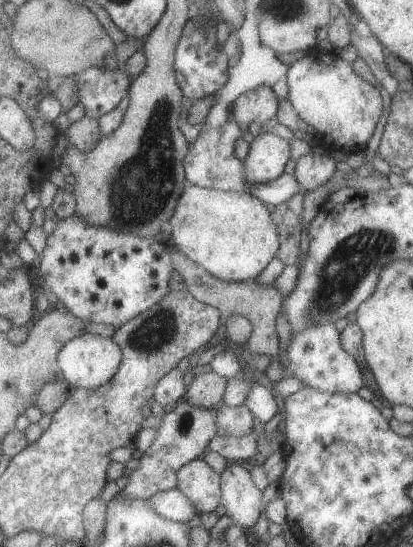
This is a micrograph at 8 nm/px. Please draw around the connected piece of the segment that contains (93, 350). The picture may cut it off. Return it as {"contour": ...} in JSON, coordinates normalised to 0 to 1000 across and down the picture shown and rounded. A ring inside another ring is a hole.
{"contour":[[[203,609],[199,616],[189,616],[157,631],[145,649],[145,665],[174,713],[240,711],[281,689],[295,673],[300,656],[303,644],[295,640],[293,629],[274,616]]]}

